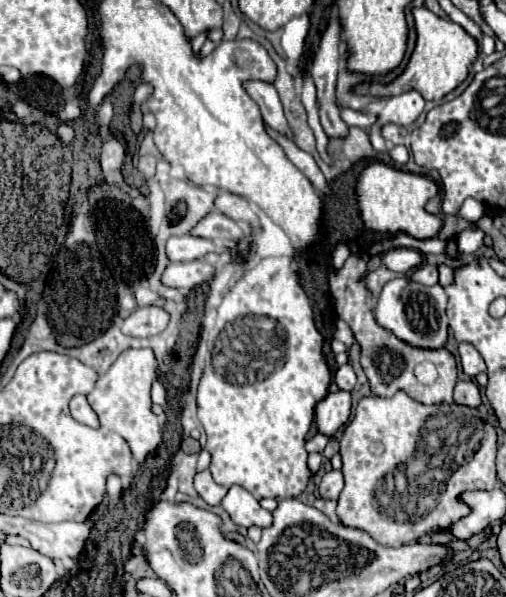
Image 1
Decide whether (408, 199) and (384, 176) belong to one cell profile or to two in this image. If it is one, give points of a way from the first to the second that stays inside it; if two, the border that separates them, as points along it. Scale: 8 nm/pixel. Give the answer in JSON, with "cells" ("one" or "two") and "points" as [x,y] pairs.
{"cells":"one","points":[[400,183]]}

